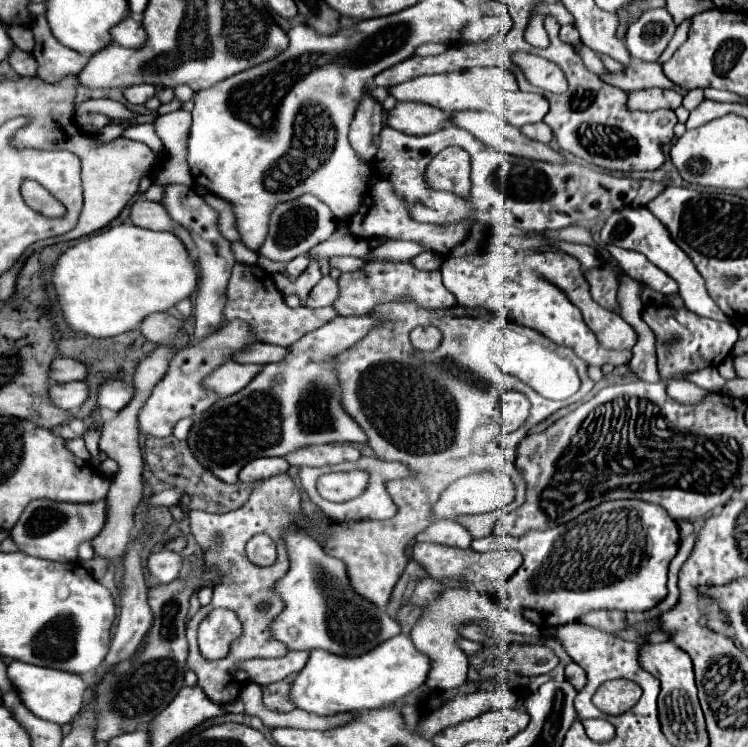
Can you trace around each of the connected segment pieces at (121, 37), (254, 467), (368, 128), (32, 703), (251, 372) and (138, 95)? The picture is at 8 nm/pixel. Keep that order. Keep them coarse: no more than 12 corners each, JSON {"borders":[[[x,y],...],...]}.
{"borders":[[[131,16],[113,30],[125,48],[143,48],[147,32]],[[257,458],[239,472],[241,482],[289,470],[285,458]],[[367,92],[353,116],[349,142],[373,162],[383,106]],[[11,662],[9,680],[35,716],[71,722],[85,704],[77,674]],[[227,362],[205,378],[221,398],[245,388],[259,364]],[[139,84],[125,90],[131,104],[145,104],[155,96],[157,88]]]}

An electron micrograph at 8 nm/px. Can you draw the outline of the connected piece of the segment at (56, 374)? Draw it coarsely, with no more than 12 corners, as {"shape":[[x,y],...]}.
{"shape":[[59,356],[51,364],[53,382],[85,380],[89,366]]}

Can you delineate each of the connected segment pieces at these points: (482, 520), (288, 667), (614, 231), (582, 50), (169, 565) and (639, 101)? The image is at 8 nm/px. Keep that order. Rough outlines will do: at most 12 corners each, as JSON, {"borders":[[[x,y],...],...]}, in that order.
{"borders":[[[504,506],[487,512],[459,516],[473,540],[495,534],[495,522],[515,510]],[[309,652],[245,660],[241,670],[261,686],[283,680],[307,664]],[[623,208],[601,242],[645,254],[691,312],[727,320],[691,258],[649,210]],[[577,46],[577,54],[595,74],[607,72],[591,48]],[[171,550],[147,560],[151,580],[177,580],[183,558]],[[645,88],[627,92],[631,112],[675,110],[683,96],[673,90]]]}

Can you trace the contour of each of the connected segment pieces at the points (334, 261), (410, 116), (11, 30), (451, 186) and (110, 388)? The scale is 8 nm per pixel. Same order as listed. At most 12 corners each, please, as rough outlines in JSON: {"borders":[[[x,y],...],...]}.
{"borders":[[[349,256],[331,258],[331,266],[341,272],[363,268],[365,260]],[[399,102],[387,124],[425,136],[449,124],[441,108]],[[11,25],[7,32],[17,48],[31,52],[35,46],[31,29]],[[441,150],[425,180],[469,198],[469,154]],[[107,380],[99,406],[119,412],[131,402],[133,386]]]}

